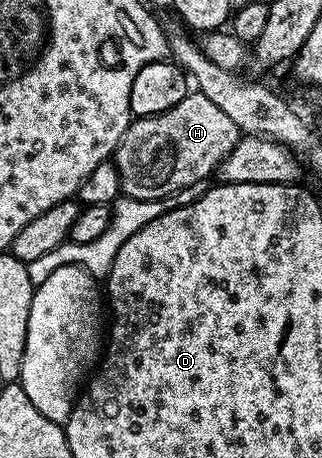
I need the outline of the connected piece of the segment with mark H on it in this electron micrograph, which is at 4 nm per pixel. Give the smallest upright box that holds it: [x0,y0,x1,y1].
[114,90,241,201]

